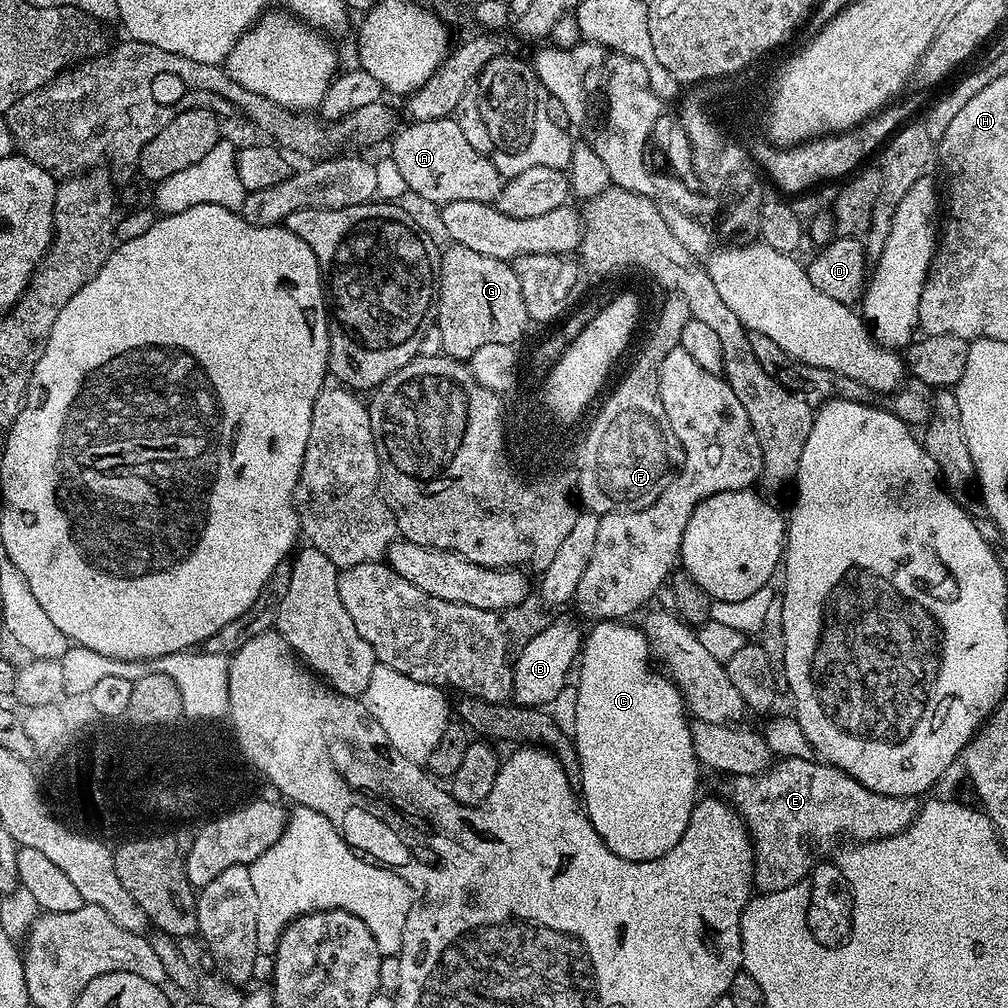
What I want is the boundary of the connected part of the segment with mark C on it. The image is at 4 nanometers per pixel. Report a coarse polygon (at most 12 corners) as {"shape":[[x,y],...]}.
{"shape":[[628,622],[578,657],[588,821],[653,860],[698,799],[683,694]]}

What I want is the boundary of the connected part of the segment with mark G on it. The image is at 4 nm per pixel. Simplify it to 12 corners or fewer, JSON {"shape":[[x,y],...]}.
{"shape":[[449,243],[434,324],[467,361],[530,328],[511,263]]}

